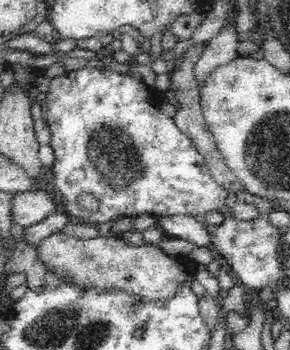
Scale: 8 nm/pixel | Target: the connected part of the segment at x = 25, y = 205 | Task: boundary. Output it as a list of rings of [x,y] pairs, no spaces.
[[[24,191],[14,193],[12,198],[12,224],[24,228],[39,224],[48,216],[55,215],[60,210],[56,207],[55,197],[50,192]]]

